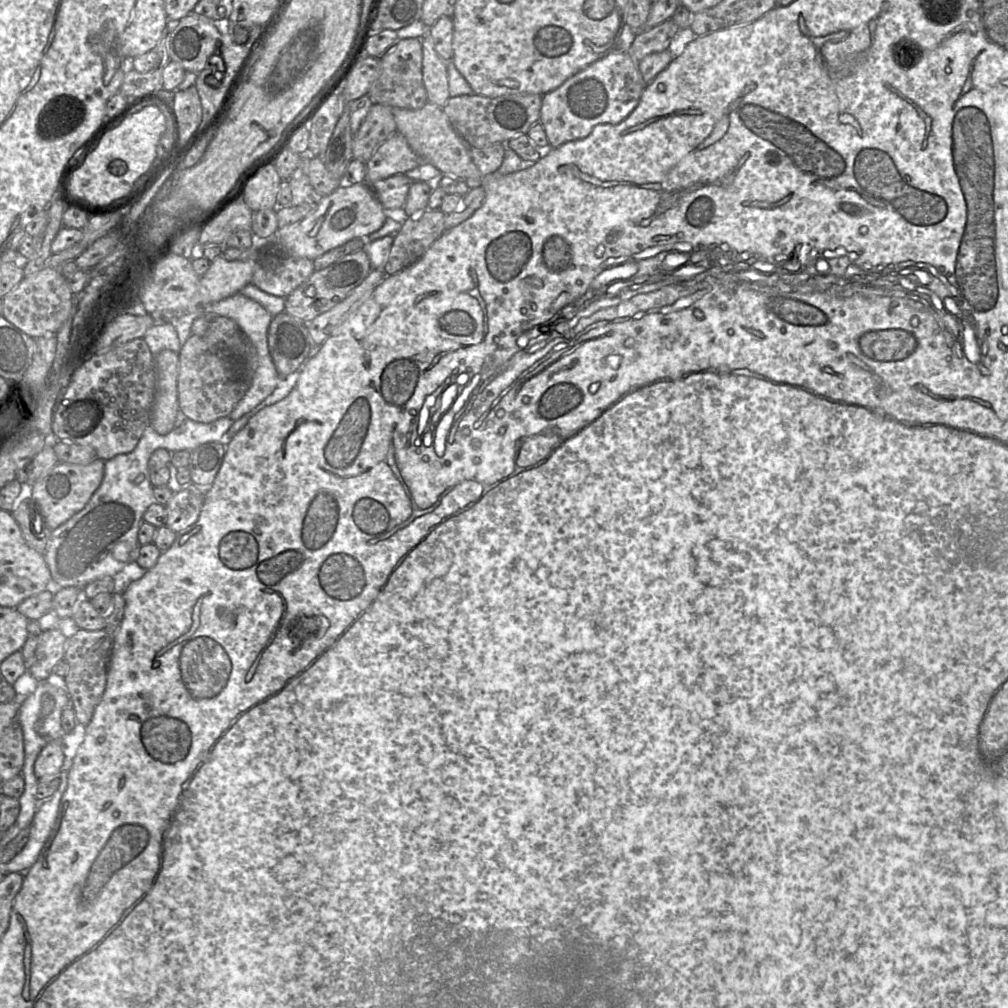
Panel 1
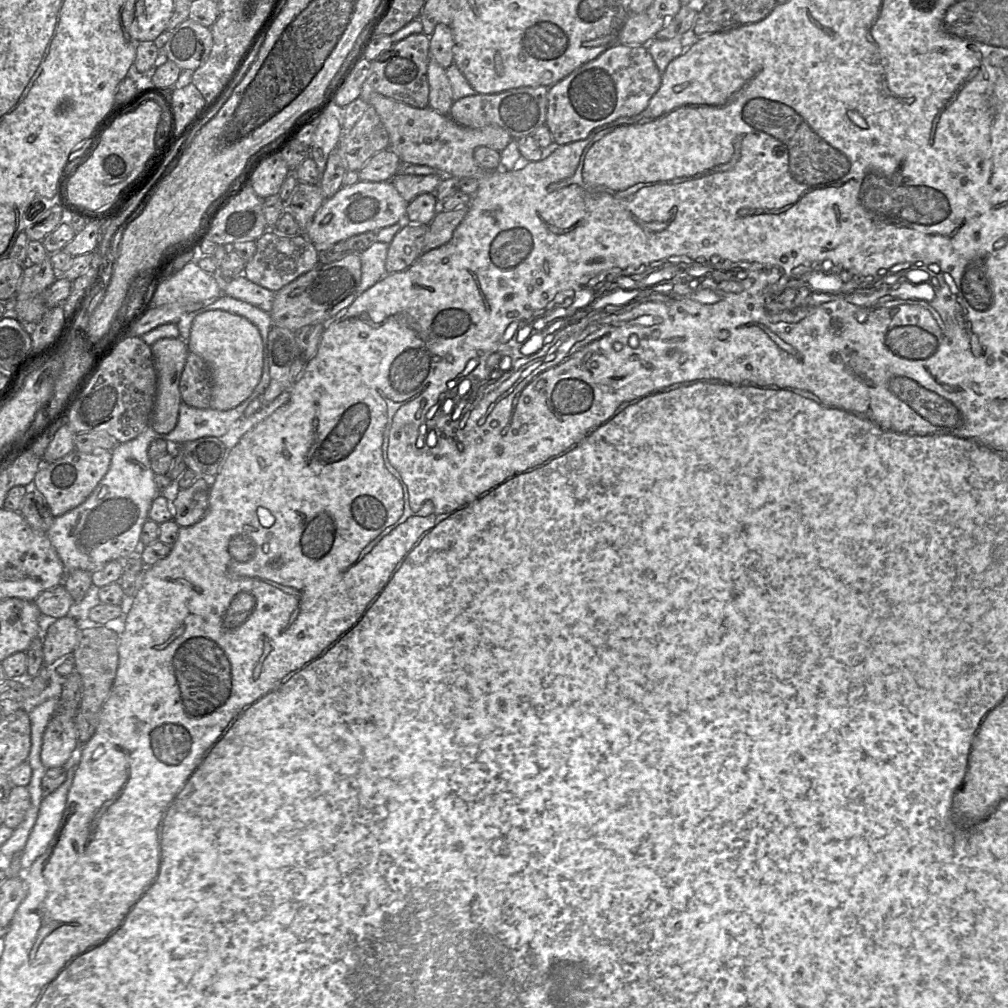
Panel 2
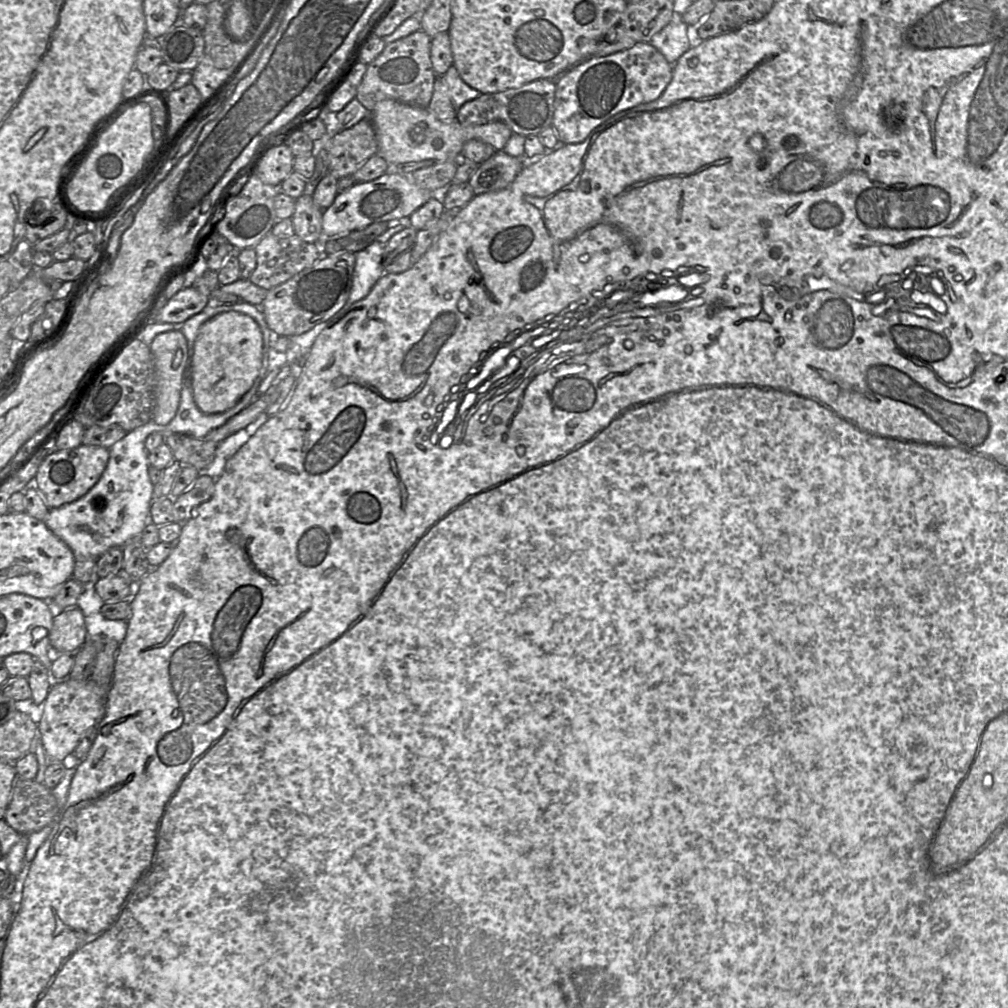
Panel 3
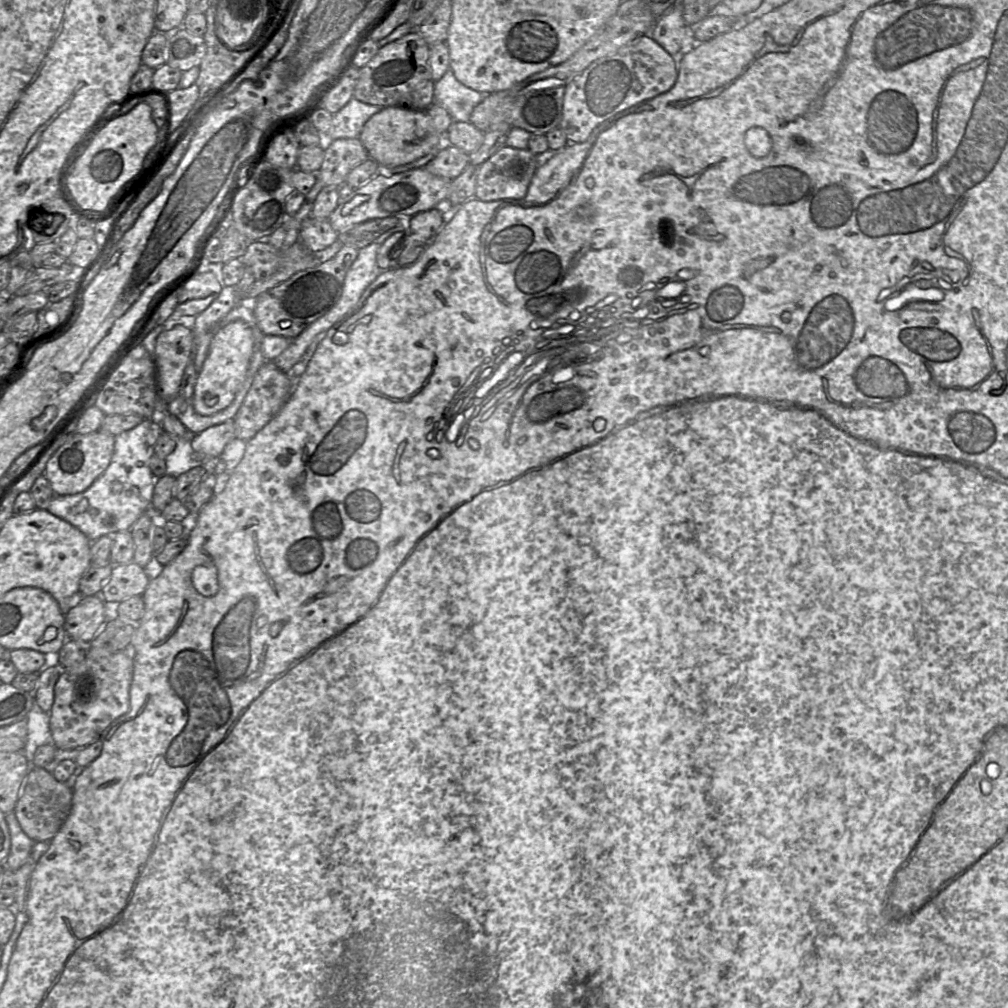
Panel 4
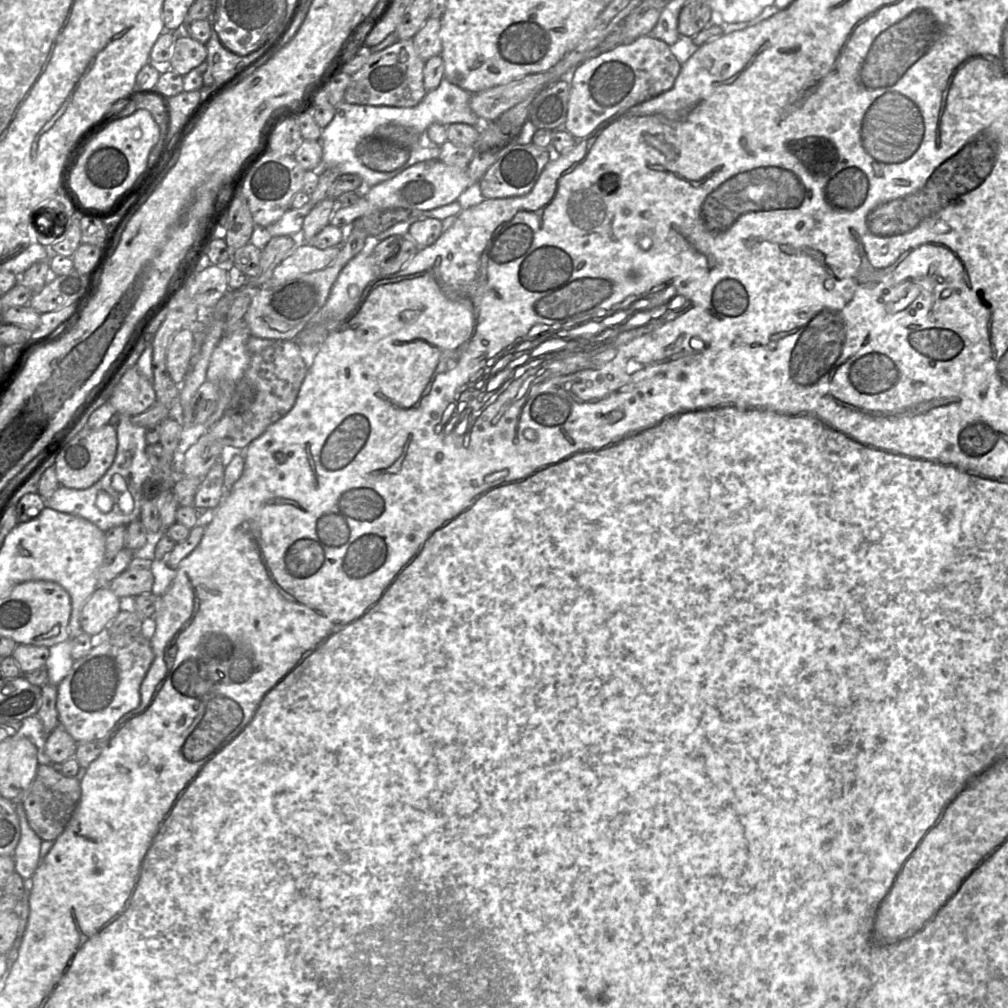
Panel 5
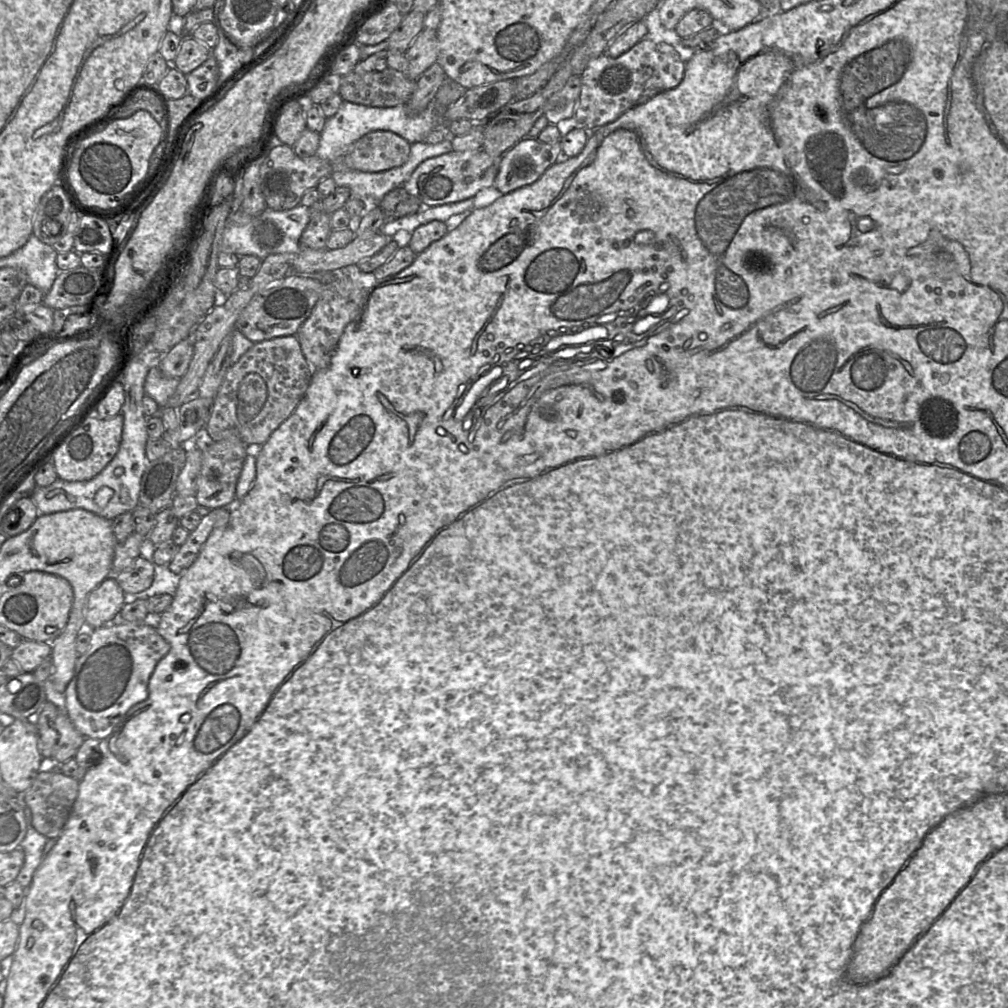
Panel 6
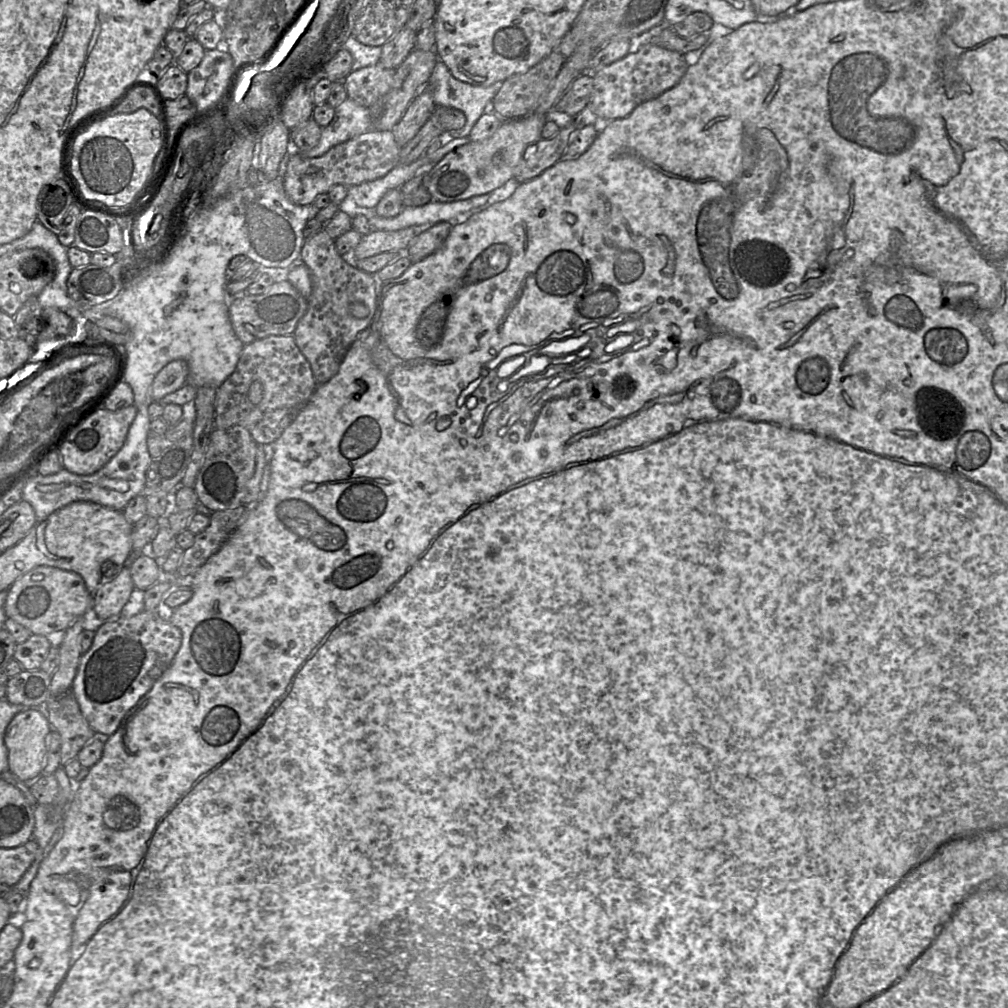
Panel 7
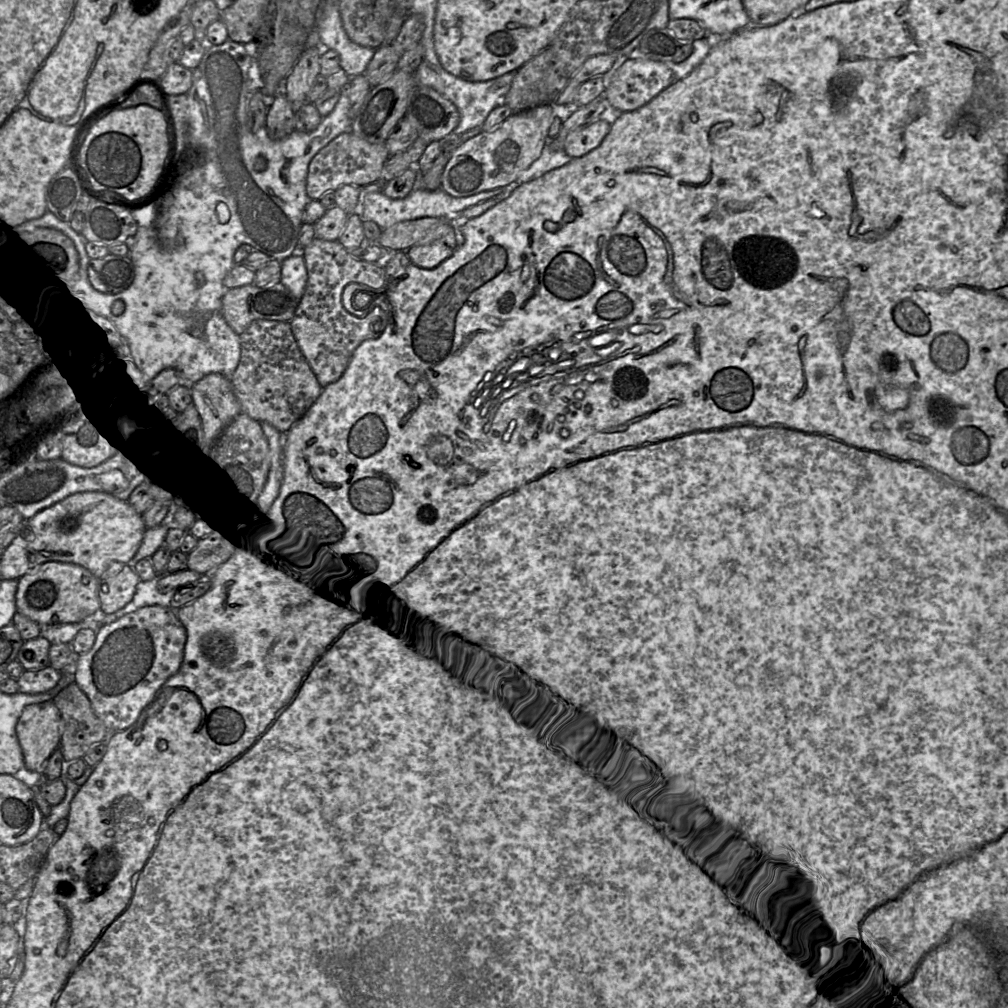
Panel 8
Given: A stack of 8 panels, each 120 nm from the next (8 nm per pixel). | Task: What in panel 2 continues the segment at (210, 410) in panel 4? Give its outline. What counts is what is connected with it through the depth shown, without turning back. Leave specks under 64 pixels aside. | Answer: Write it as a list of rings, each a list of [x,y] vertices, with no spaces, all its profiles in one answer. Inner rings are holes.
[[[224,310],[203,312],[194,318],[186,343],[189,352],[200,356],[209,369],[210,408],[230,410],[252,394],[262,375],[264,348],[258,328],[248,319]]]

